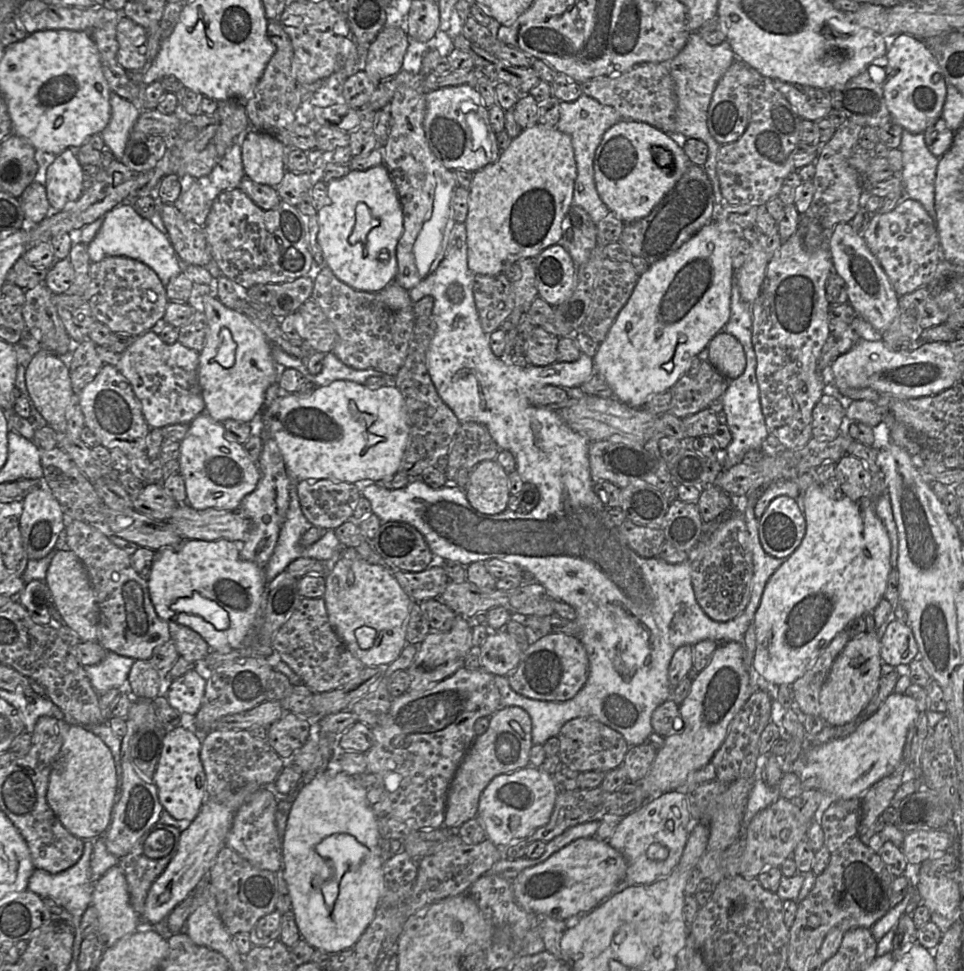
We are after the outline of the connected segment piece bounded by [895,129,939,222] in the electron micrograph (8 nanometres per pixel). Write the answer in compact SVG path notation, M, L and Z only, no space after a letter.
M903 130L898 147L902 152L903 168L899 174L904 197L916 200L935 222L935 179L939 158L933 155L924 141L924 134Z

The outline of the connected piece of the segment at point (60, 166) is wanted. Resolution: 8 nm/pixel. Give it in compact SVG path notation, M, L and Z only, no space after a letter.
M67 149L56 156L45 173L47 199L52 212L61 212L84 192L85 174L76 153Z

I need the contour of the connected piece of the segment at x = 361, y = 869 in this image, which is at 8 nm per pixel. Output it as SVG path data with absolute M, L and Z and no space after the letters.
M328 769L297 793L282 839L282 864L291 909L301 938L314 949L335 954L353 946L374 918L383 891L383 863L377 817L367 805L365 789L340 769Z

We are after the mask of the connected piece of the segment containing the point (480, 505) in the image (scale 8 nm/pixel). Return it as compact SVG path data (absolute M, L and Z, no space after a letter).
M496 459L481 461L469 472L465 494L479 513L499 514L507 509L510 496L508 473Z

